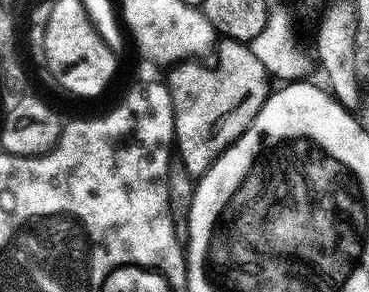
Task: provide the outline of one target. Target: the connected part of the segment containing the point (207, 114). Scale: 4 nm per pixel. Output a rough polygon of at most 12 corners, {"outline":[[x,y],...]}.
{"outline":[[248,44],[166,76],[179,119],[247,119],[271,92]]}

